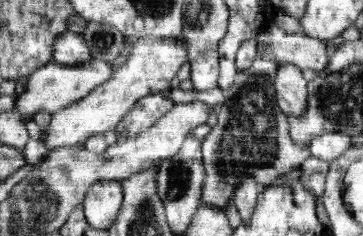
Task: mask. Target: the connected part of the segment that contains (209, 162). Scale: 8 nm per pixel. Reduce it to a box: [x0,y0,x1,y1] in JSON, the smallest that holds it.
[200,53,309,212]

